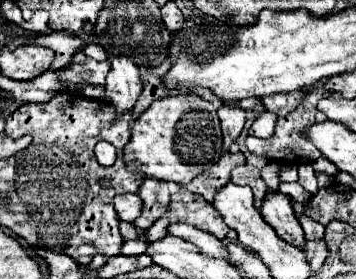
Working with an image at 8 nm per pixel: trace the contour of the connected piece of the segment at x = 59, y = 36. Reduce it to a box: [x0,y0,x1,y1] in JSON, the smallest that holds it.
[30,31,86,70]

